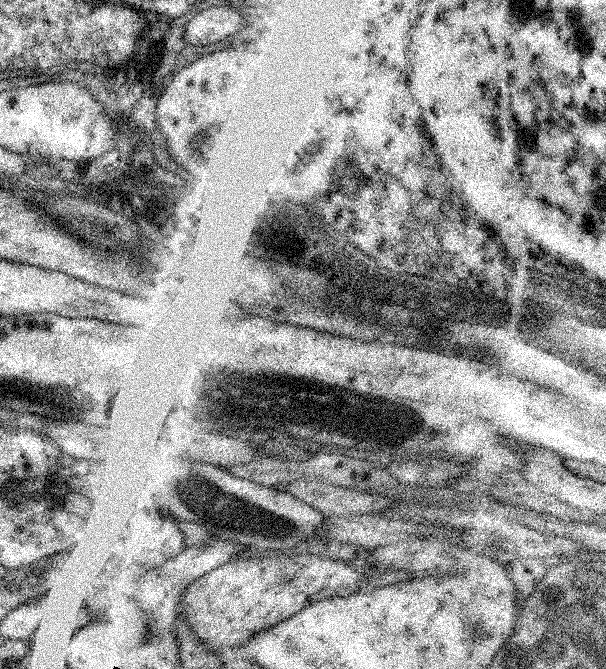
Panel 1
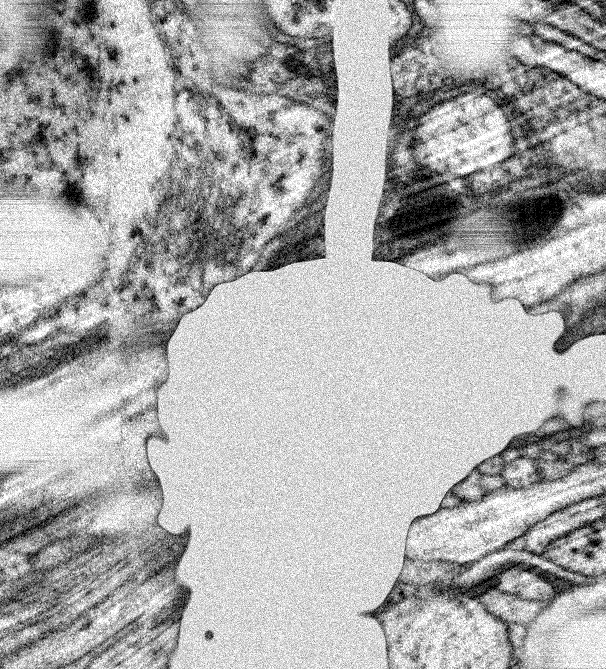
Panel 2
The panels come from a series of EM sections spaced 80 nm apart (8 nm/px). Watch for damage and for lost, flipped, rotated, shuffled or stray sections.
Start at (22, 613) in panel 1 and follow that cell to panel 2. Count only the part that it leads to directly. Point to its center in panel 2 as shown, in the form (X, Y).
(509, 608)

